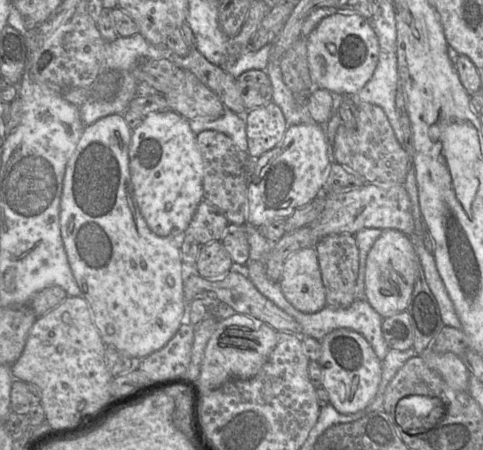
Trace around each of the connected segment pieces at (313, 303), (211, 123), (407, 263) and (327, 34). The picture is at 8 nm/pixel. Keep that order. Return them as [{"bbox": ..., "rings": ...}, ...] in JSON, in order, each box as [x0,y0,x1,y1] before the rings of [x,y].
[{"bbox":[279,247,327,313],"rings":[[[315,247],[300,249],[286,259],[279,285],[285,298],[301,312],[315,313],[327,305]]]},{"bbox":[189,107,248,151],"rings":[[[225,107],[224,113],[218,118],[194,118],[189,120],[195,135],[204,130],[216,130],[228,135],[243,151],[248,151],[245,115],[237,115]]]},{"bbox":[364,229,416,319],"rings":[[[382,229],[368,252],[364,279],[366,301],[383,319],[408,308],[416,277],[414,256],[412,237],[395,229]]]},{"bbox":[306,9,379,96],"rings":[[[337,9],[337,13],[334,13],[330,16],[323,18],[318,23],[318,25],[311,31],[311,33],[306,38],[306,47],[307,47],[308,68],[309,68],[311,80],[315,88],[328,90],[335,96],[354,96],[371,79],[378,63],[379,43],[373,28],[371,27],[371,25],[368,23],[367,20],[368,19],[364,18],[357,11]]]}]

